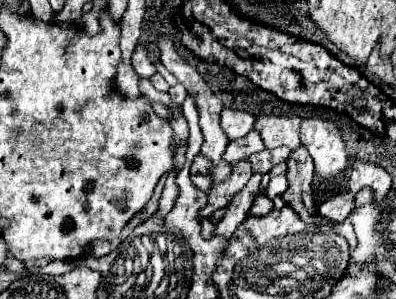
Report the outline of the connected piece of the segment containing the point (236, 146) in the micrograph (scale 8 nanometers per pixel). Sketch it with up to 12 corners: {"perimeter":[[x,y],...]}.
{"perimeter":[[260,132],[232,140],[224,160],[234,164],[240,158],[264,150]]}

